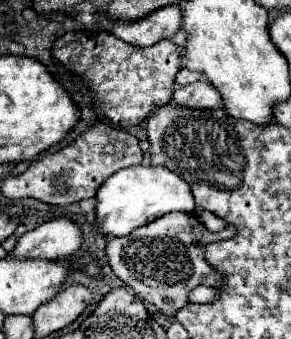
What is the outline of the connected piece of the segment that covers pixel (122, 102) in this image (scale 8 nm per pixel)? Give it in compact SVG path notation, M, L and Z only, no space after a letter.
M85 30L67 32L63 38L55 40L53 60L69 74L83 80L93 94L93 110L97 114L123 128L141 124L153 110L171 100L175 74L181 68L179 48L171 40L161 40L149 48L137 48L105 30L97 38L89 38Z

